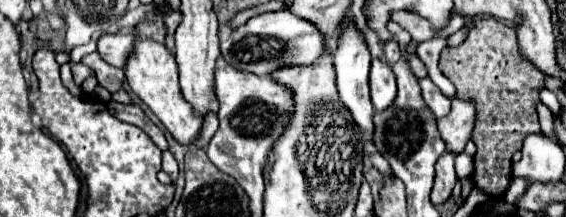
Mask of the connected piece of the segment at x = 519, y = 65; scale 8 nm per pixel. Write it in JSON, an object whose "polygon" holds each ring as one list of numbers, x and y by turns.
{"polygon":[[475,18,475,26,463,44,443,50,439,58,439,70,457,86,457,96,475,104,475,126,471,140,477,144,475,152,475,184,489,196,501,196,511,182,511,156,521,148,527,132,541,132,535,104,539,102,539,90,543,88,545,74,539,72,529,60,519,54,515,30,505,30,497,18]]}

